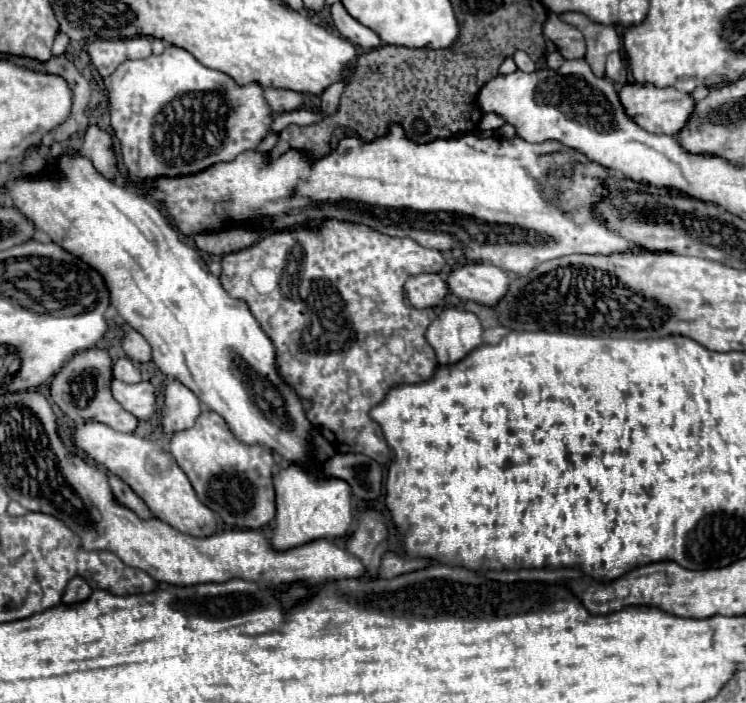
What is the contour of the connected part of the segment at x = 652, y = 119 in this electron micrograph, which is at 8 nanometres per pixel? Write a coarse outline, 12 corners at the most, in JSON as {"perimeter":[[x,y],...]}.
{"perimeter":[[624,85],[620,101],[634,123],[678,135],[696,105],[676,87]]}

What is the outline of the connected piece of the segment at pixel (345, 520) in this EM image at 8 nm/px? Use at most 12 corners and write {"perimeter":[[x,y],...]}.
{"perimeter":[[298,465],[274,475],[272,545],[344,537],[350,487]]}

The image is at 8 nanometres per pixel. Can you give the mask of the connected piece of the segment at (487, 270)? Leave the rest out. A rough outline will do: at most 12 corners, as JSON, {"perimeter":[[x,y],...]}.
{"perimeter":[[490,263],[454,269],[446,285],[458,299],[496,305],[508,275]]}

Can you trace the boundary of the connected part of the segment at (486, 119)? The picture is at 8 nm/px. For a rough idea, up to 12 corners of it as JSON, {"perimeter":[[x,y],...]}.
{"perimeter":[[486,113],[480,129],[496,131],[506,123],[502,115]]}

